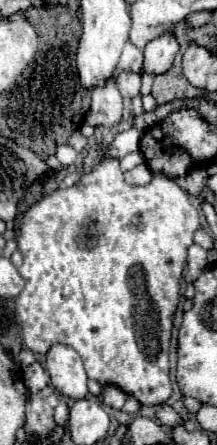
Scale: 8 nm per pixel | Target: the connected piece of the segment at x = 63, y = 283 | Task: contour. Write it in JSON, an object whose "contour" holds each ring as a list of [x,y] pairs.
{"contour":[[[98,146],[90,148],[86,152],[82,180],[76,186],[50,192],[40,202],[30,206],[28,212],[24,214],[22,224],[20,224],[20,236],[18,236],[18,250],[22,252],[24,262],[18,268],[18,272],[24,276],[26,286],[24,286],[22,294],[16,298],[16,322],[22,328],[24,344],[32,352],[46,354],[54,344],[66,344],[66,346],[74,348],[80,354],[80,358],[84,360],[88,378],[96,380],[100,386],[118,386],[122,392],[134,396],[140,402],[140,406],[156,406],[156,404],[164,404],[172,394],[172,384],[168,378],[168,372],[170,372],[168,354],[170,354],[174,312],[180,302],[180,278],[186,268],[186,250],[192,244],[192,236],[194,236],[196,228],[200,226],[200,214],[190,204],[188,194],[176,182],[172,182],[168,176],[154,174],[150,184],[130,186],[124,182],[118,160],[110,160],[104,154],[106,154],[106,148],[98,148]]]}

